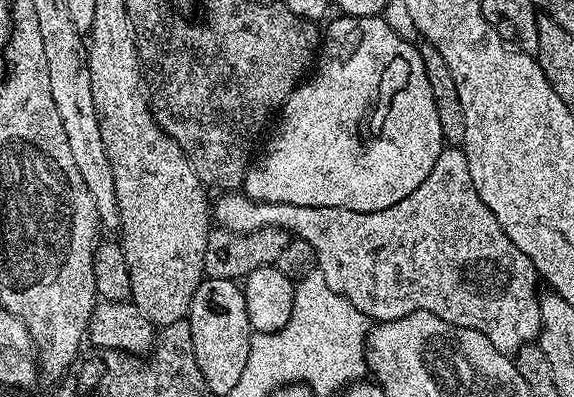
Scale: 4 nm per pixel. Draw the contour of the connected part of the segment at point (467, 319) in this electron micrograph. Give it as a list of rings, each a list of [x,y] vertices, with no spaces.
[[[445,146],[438,161],[434,161],[434,169],[430,169],[430,177],[426,177],[426,181],[422,181],[422,185],[418,185],[418,189],[414,189],[414,193],[410,193],[410,197],[402,197],[402,201],[398,201],[398,205],[390,205],[390,209],[382,209],[381,211],[362,213],[337,207],[259,203],[243,193],[224,193],[219,197],[221,199],[217,203],[215,200],[214,203],[214,219],[215,222],[216,219],[220,222],[217,224],[223,230],[245,235],[263,227],[277,227],[288,232],[289,236],[309,242],[316,254],[316,267],[322,273],[322,277],[326,277],[326,285],[330,285],[330,289],[334,289],[334,293],[346,297],[346,301],[350,301],[350,305],[354,305],[354,309],[367,315],[369,320],[385,323],[386,321],[394,321],[398,317],[406,317],[415,311],[429,311],[434,313],[434,317],[442,317],[442,321],[450,321],[450,325],[474,329],[478,333],[482,333],[482,337],[486,337],[486,341],[490,341],[490,345],[494,345],[494,349],[498,349],[503,355],[509,357],[515,356],[516,352],[521,351],[528,343],[539,340],[541,296],[536,295],[536,283],[538,284],[536,267],[530,261],[530,257],[526,257],[526,253],[522,253],[522,249],[518,249],[518,245],[514,245],[514,241],[510,241],[510,237],[506,237],[502,225],[498,225],[498,217],[494,217],[494,213],[490,213],[490,209],[486,209],[486,201],[482,201],[482,197],[478,197],[478,189],[474,189],[474,181],[470,181],[470,165],[466,165],[466,157],[459,146]]]

